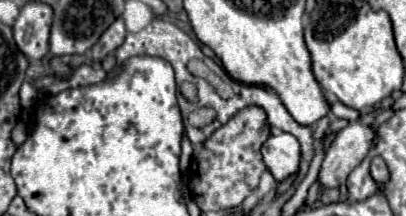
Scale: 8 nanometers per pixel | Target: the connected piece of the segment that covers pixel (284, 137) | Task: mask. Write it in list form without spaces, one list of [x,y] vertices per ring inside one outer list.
[[[274,132],[268,136],[268,140],[262,144],[262,156],[264,164],[272,172],[272,176],[282,182],[290,174],[298,172],[300,166],[300,144],[296,136],[288,132]]]

